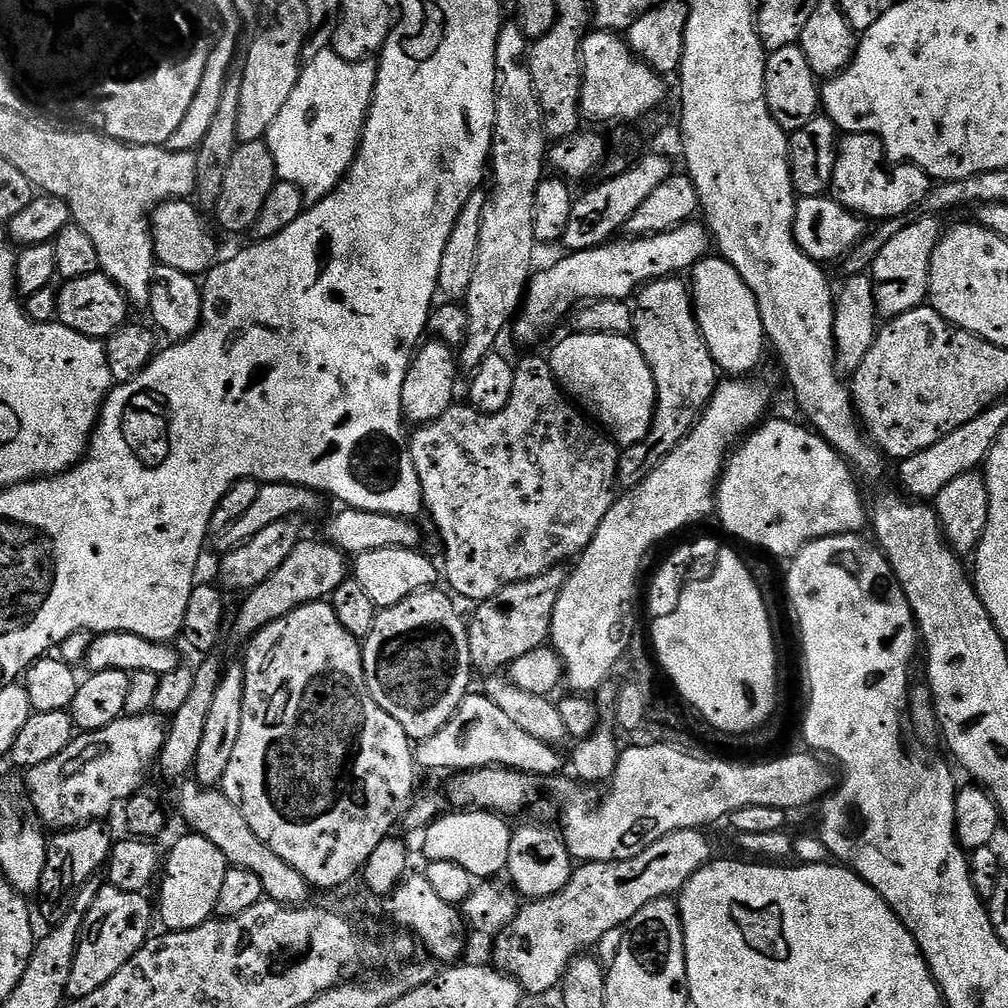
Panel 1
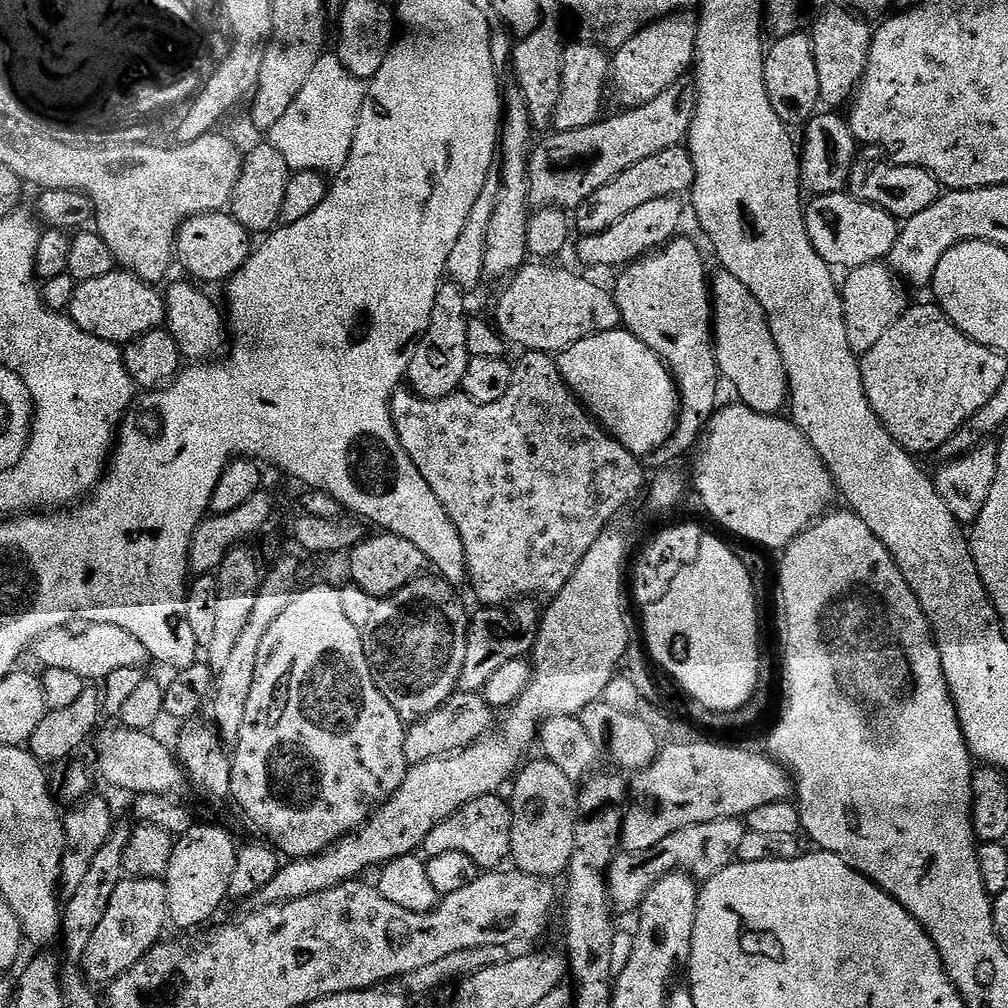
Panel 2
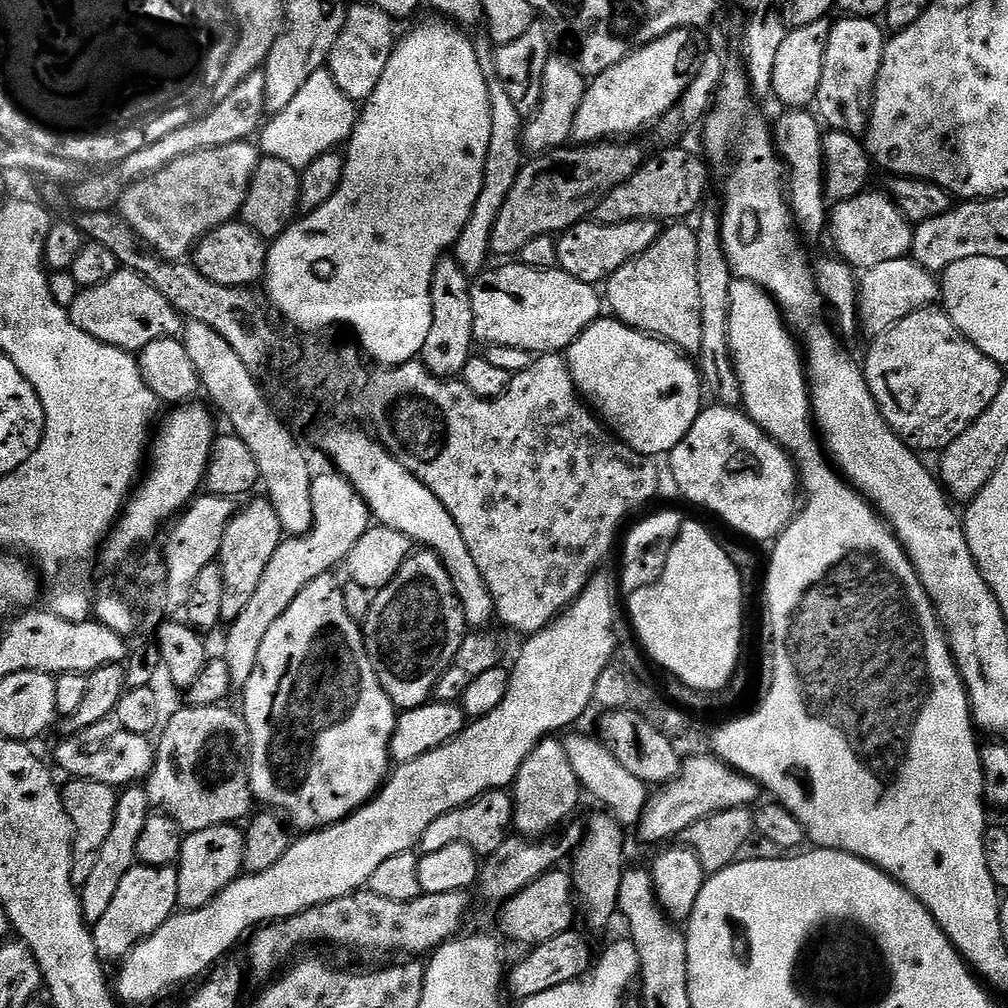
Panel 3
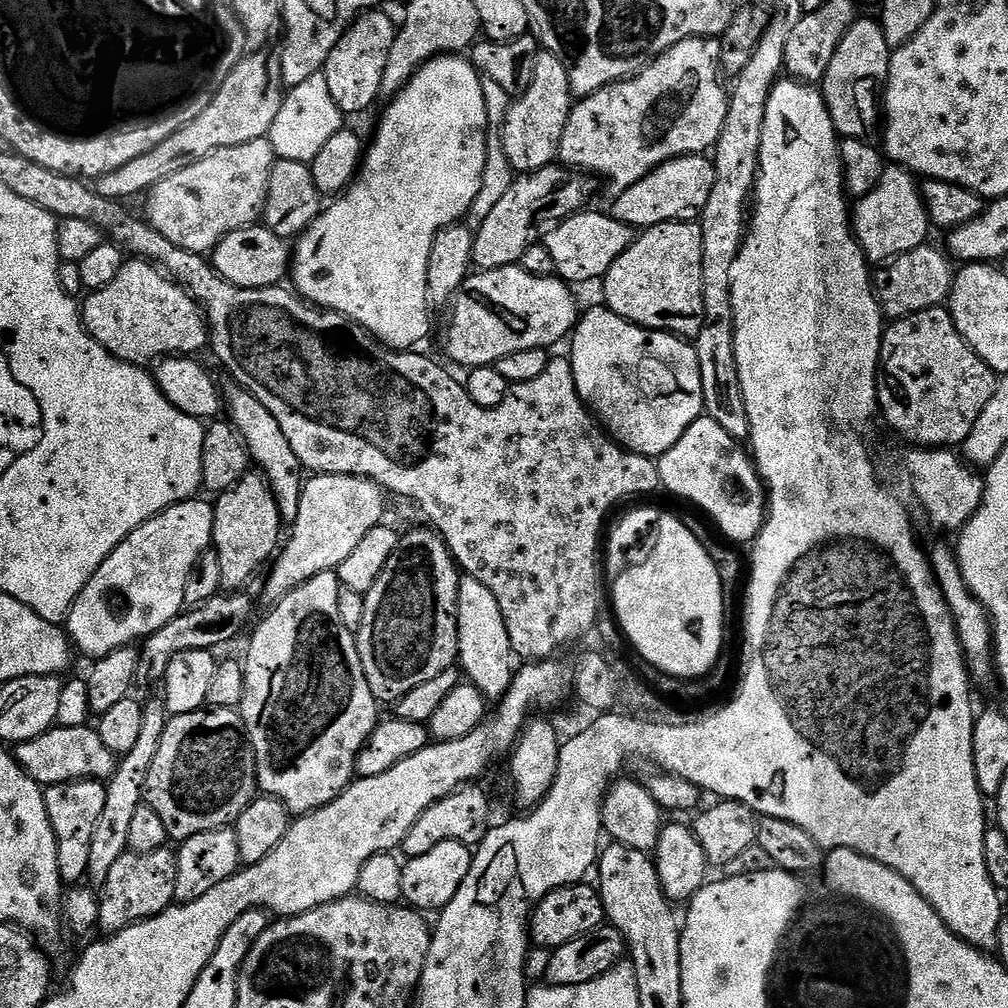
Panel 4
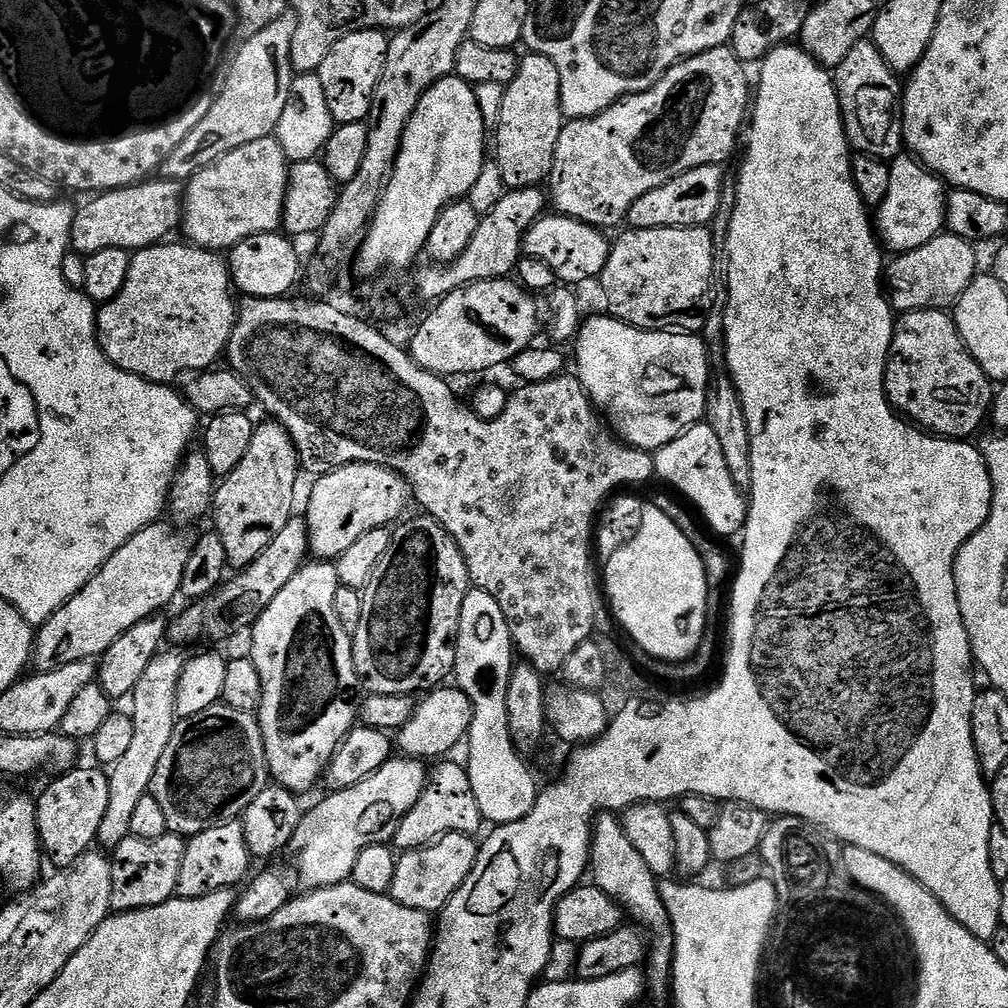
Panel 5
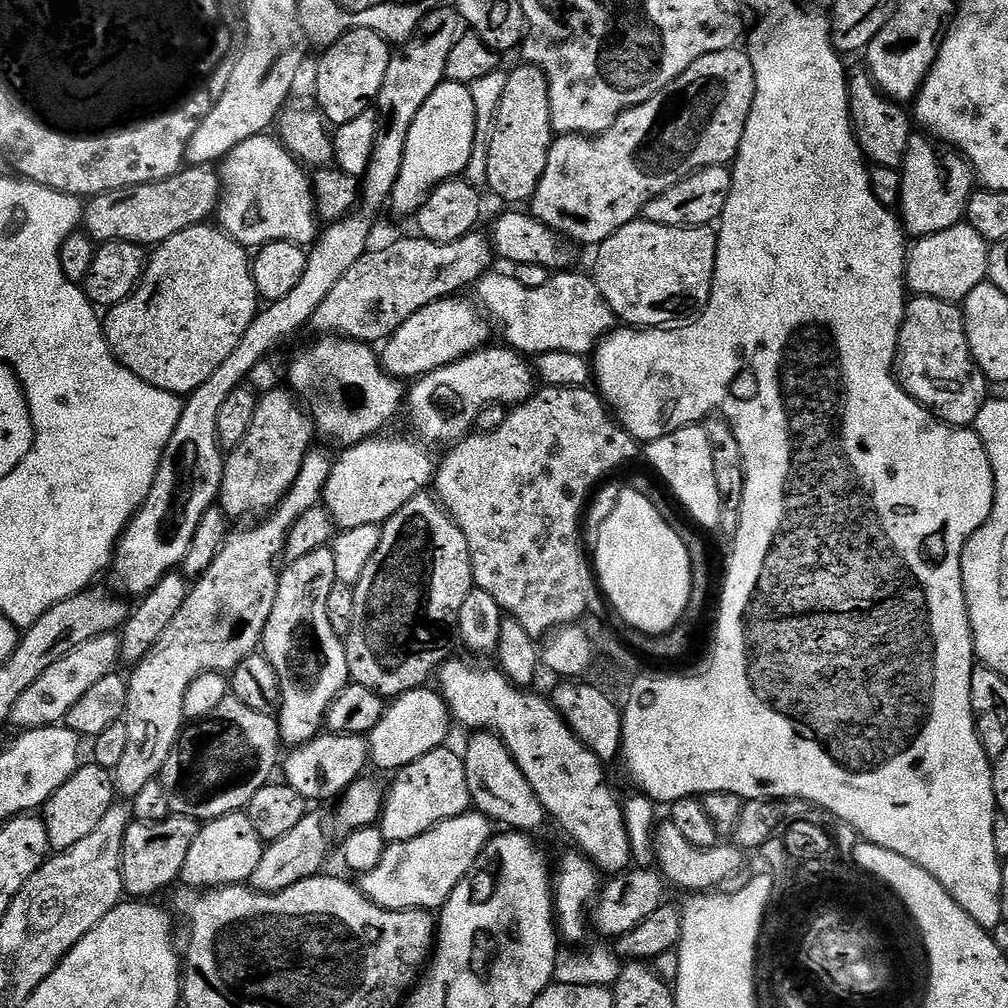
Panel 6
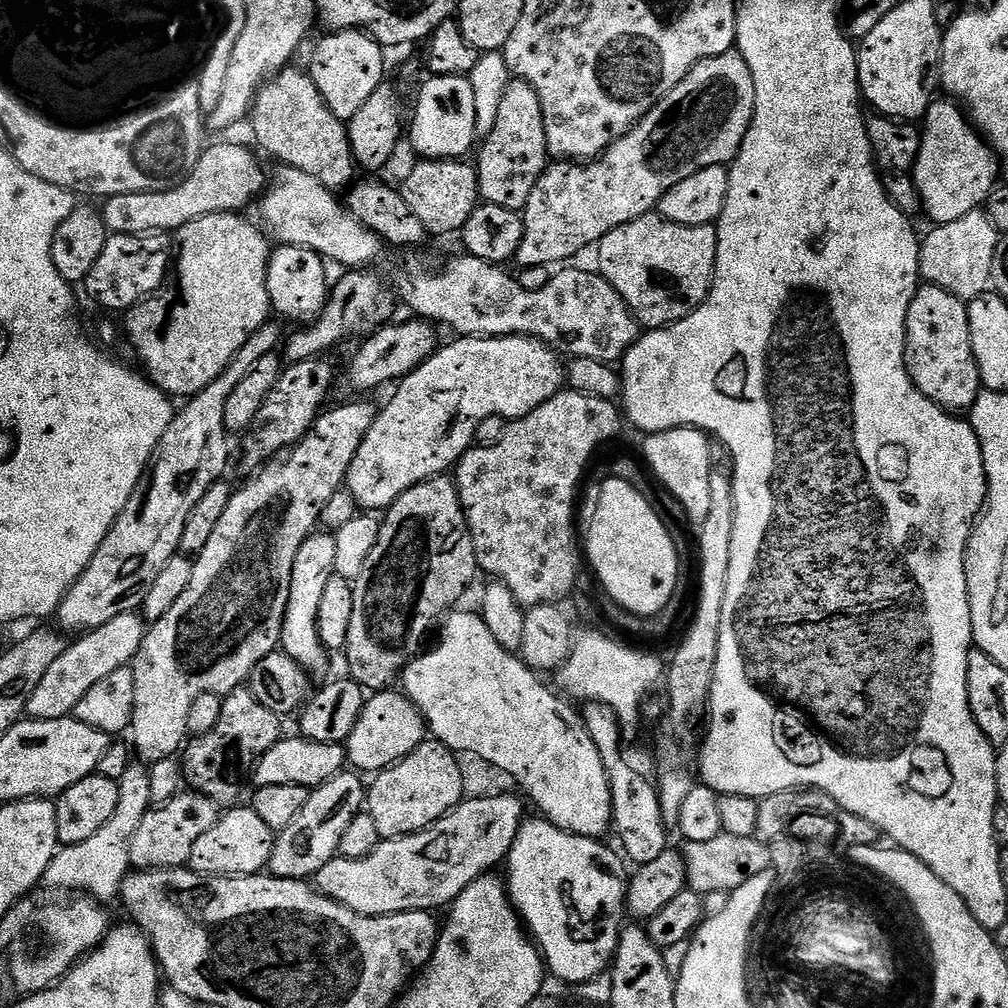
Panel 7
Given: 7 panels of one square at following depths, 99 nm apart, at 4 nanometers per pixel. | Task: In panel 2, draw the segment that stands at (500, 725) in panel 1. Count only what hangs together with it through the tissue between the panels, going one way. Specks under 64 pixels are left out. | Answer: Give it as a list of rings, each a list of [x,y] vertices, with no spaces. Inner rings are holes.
[[[457,690],[452,693],[452,697],[445,704],[438,706],[438,710],[426,714],[421,720],[411,721],[405,727],[404,753],[406,754],[406,762],[411,766],[413,764],[421,764],[427,760],[433,760],[435,756],[452,756],[464,748],[470,747],[474,742],[478,742],[481,738],[488,735],[489,732],[493,731],[493,728],[494,712],[493,709],[489,708],[483,695],[478,692],[462,692]]]

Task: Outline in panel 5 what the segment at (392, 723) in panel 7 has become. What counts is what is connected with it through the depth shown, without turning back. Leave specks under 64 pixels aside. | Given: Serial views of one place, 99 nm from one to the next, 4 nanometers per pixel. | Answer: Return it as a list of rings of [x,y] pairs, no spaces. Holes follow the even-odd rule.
[[[437,686],[423,697],[424,701],[417,703],[412,709],[412,717],[398,730],[398,748],[405,757],[415,758],[421,762],[432,762],[444,758],[456,743],[463,741],[468,735],[468,727],[472,721],[472,703],[461,688],[455,686]]]

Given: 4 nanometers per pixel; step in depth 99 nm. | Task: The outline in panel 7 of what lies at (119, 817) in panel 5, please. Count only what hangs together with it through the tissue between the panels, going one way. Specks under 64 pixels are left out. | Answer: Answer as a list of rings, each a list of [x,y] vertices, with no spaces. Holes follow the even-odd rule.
[[[352,404],[349,408],[325,411],[316,419],[308,435],[276,462],[281,464],[273,463],[268,466],[273,468],[254,477],[245,488],[237,487],[233,491],[230,506],[226,506],[226,514],[222,514],[214,530],[214,538],[206,542],[195,561],[182,598],[178,598],[178,602],[170,606],[170,611],[145,631],[142,646],[130,665],[134,674],[130,744],[145,765],[173,759],[185,747],[190,736],[190,708],[200,696],[209,692],[223,698],[235,688],[245,687],[254,668],[280,648],[298,550],[302,550],[302,542],[317,531],[326,504],[345,487],[348,471],[376,420],[376,414],[377,409],[368,404]]]

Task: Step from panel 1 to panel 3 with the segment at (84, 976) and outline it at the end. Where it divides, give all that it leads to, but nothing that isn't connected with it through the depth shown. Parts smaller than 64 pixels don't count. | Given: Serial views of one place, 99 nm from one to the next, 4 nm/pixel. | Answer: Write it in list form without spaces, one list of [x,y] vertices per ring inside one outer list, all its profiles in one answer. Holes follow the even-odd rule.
[[[137,863],[118,882],[118,890],[115,891],[114,898],[111,899],[110,906],[106,909],[106,914],[102,914],[102,918],[98,918],[98,922],[92,928],[96,953],[100,955],[101,961],[119,961],[139,940],[145,940],[153,930],[166,923],[177,911],[177,908],[178,874],[176,873],[175,867],[165,866],[163,868],[155,868],[149,864]]]

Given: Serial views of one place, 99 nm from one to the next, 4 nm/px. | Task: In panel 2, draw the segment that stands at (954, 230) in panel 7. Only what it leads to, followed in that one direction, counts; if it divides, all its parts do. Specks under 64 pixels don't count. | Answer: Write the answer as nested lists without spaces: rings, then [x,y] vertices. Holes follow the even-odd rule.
[[[884,262],[858,266],[845,276],[848,277],[842,280],[840,297],[846,318],[846,338],[850,338],[850,346],[857,357],[862,357],[881,340],[882,334],[886,334],[886,330],[890,330],[890,326],[894,326],[894,322],[898,322],[898,318],[908,311],[909,289],[902,283],[901,277]]]

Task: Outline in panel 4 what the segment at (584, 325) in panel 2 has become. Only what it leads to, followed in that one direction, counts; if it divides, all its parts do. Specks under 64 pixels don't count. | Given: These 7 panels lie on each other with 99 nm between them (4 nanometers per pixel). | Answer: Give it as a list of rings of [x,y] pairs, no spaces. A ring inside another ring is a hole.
[[[511,264],[489,272],[473,271],[452,299],[444,352],[464,370],[486,368],[510,354],[535,348],[552,350],[559,340],[567,341],[578,323],[573,289],[551,276],[535,276]]]

